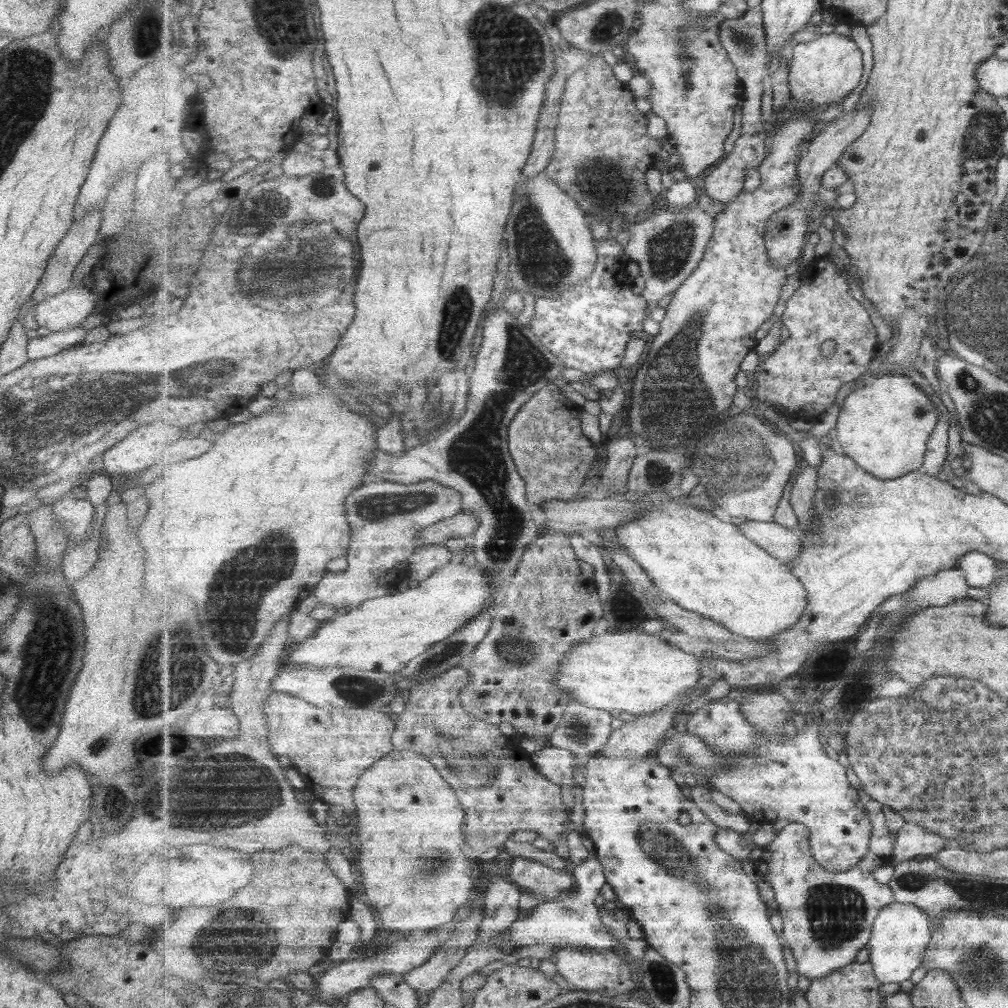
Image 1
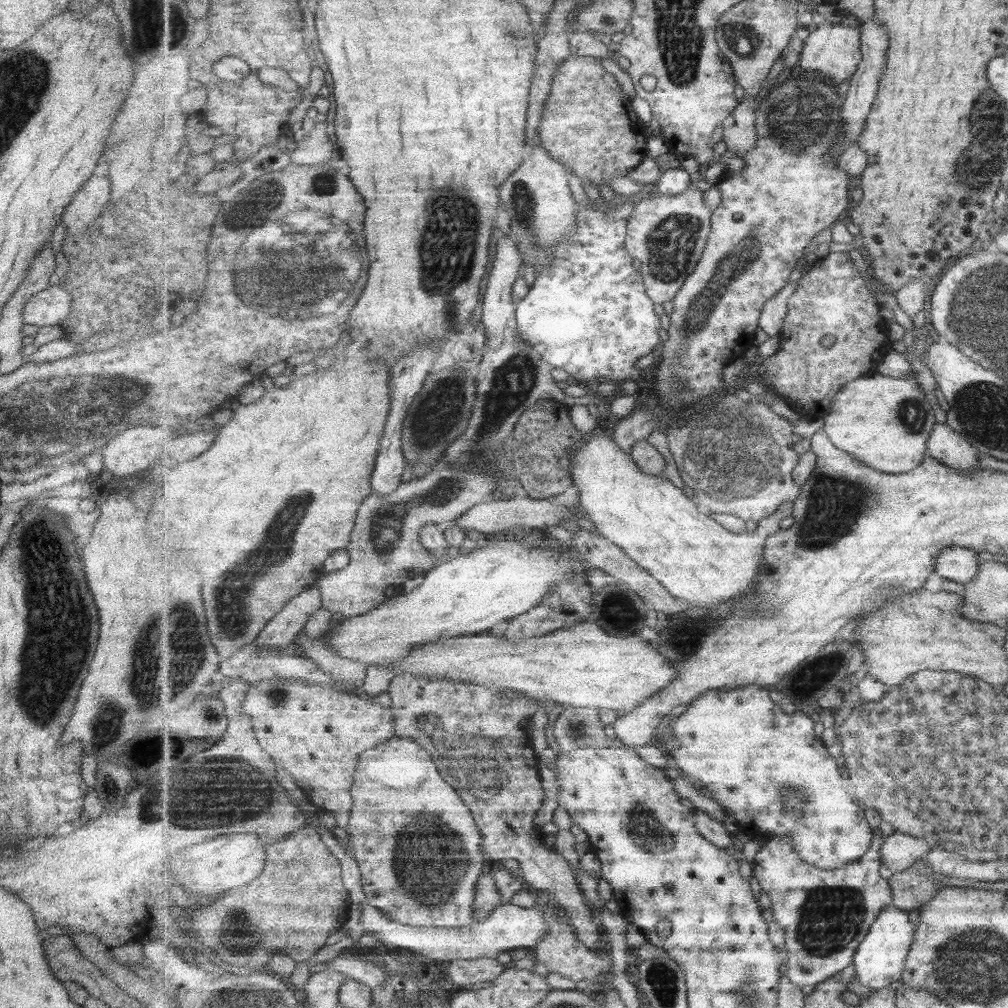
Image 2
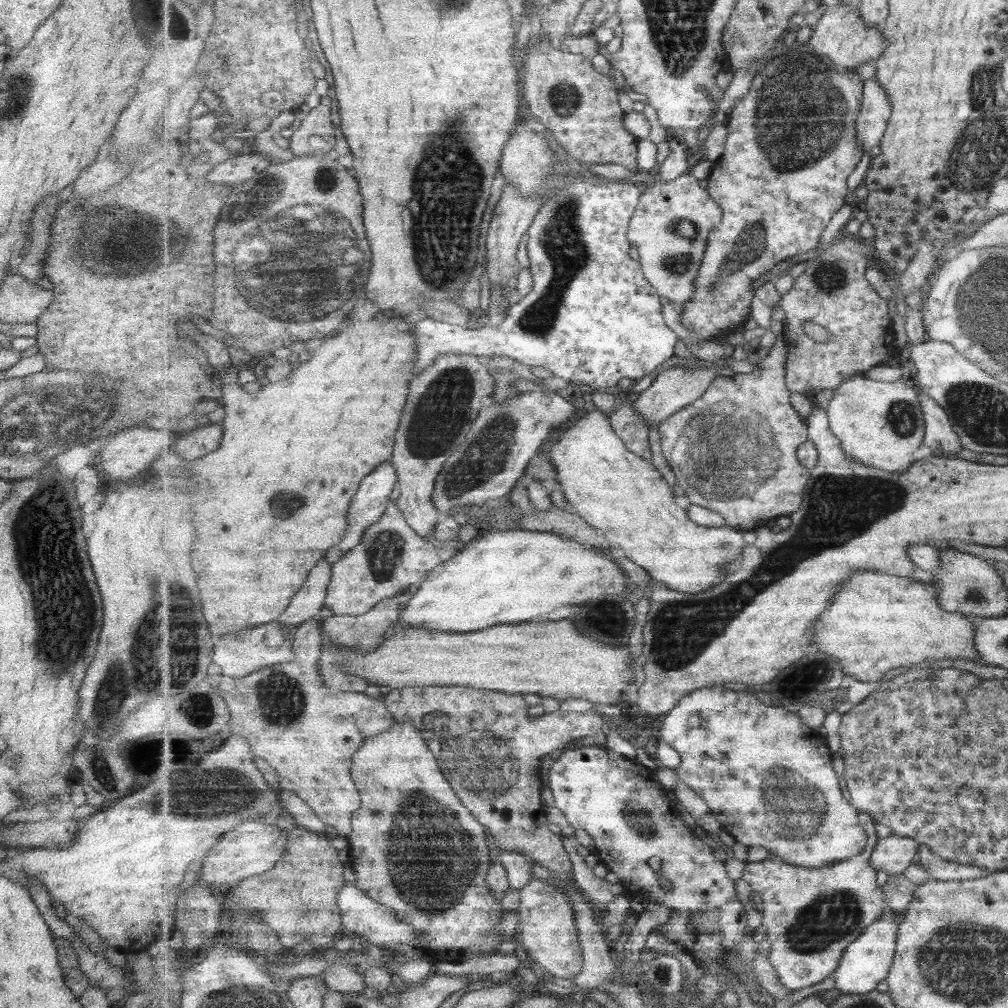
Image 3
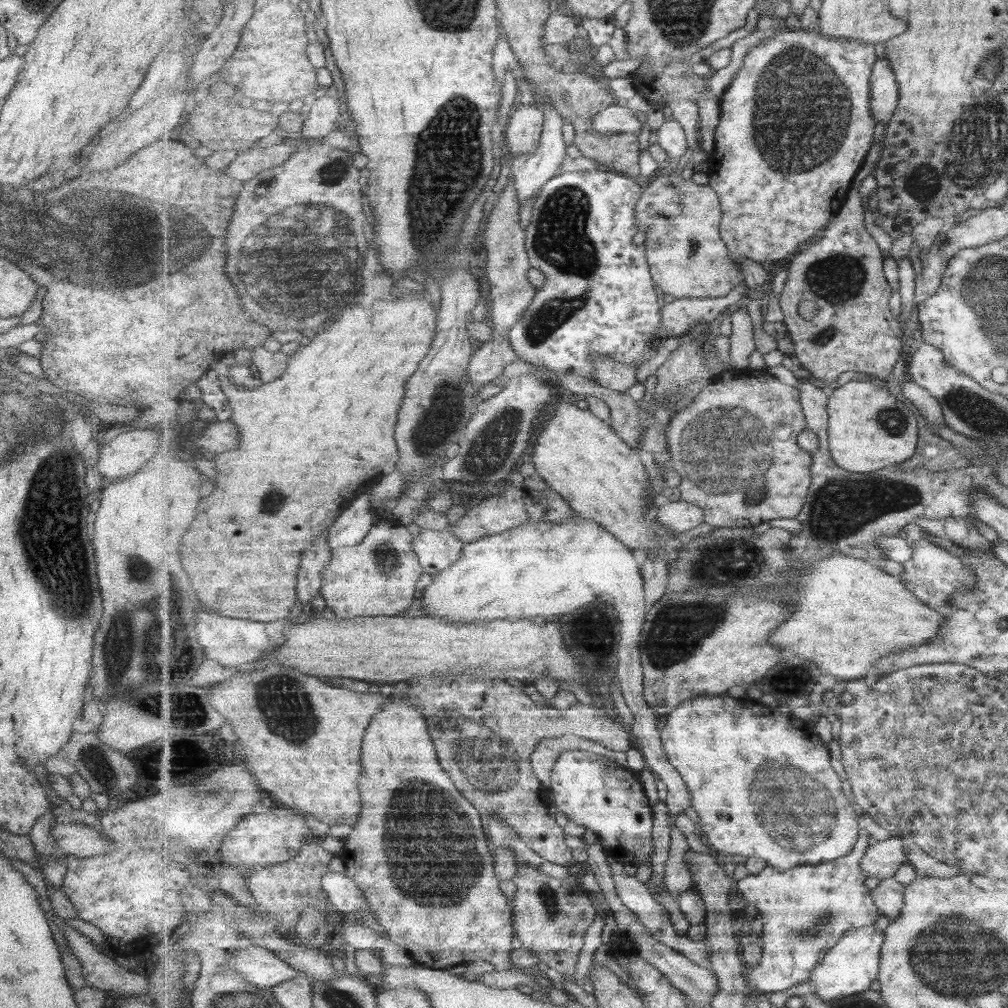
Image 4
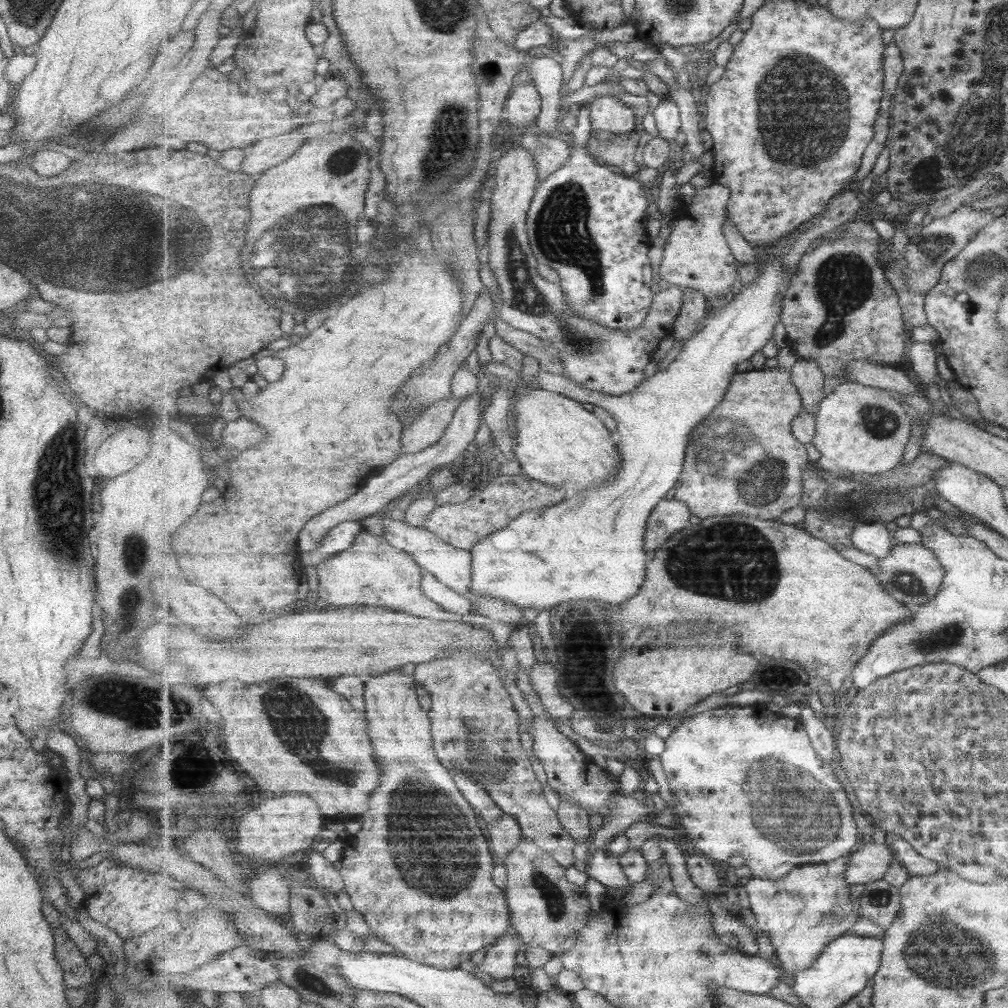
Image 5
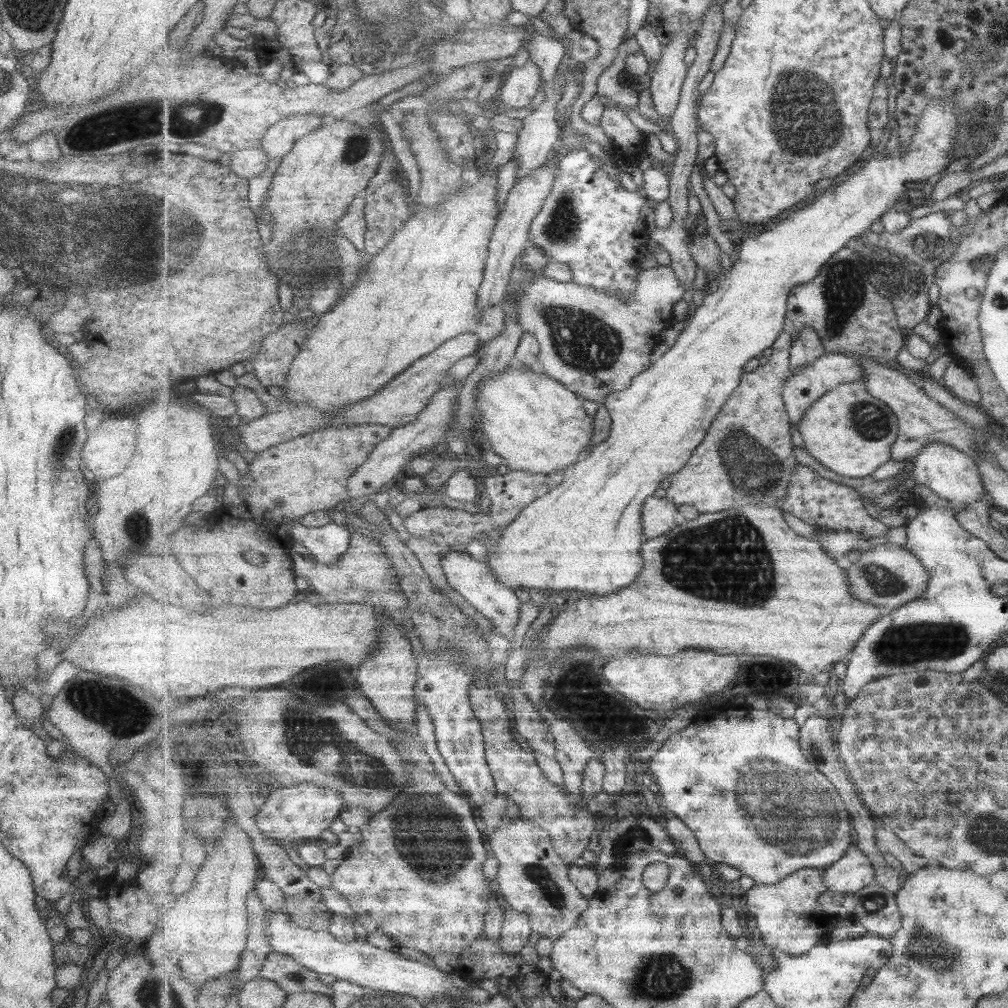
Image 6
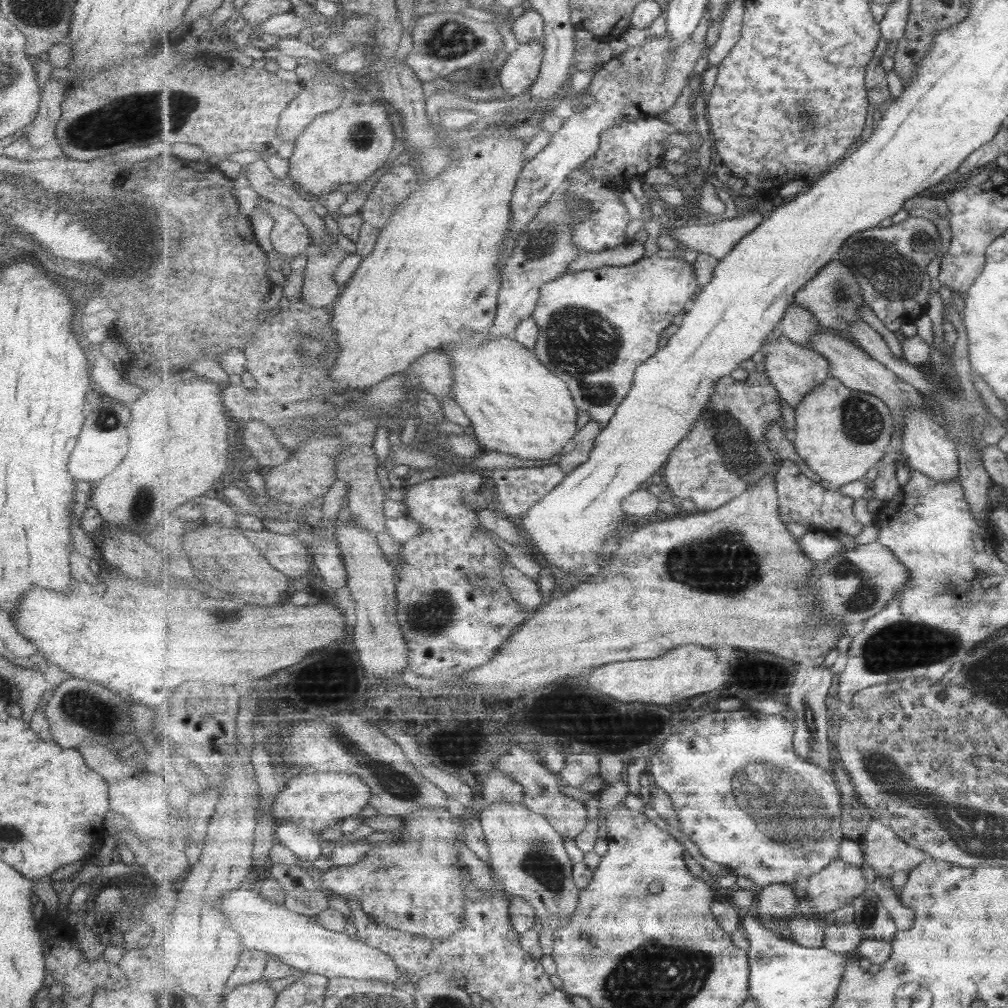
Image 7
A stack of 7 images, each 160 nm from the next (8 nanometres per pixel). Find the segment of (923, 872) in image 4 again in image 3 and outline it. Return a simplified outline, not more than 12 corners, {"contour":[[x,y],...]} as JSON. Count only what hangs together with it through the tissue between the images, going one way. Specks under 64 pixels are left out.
{"contour":[[920,843],[916,862],[937,880],[969,880],[987,870],[943,860]]}

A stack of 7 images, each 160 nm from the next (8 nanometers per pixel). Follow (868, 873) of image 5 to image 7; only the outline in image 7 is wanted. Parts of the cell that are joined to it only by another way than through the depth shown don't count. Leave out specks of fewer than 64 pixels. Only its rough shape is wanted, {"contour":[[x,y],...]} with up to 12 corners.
{"contour":[[841,858],[809,877],[798,917],[835,912],[868,887]]}

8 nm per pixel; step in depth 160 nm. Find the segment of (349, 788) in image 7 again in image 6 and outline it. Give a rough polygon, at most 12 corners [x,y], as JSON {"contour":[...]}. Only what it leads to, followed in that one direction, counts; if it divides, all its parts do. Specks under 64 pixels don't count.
{"contour":[[315,784],[273,790],[256,816],[281,846],[318,841],[348,808]]}

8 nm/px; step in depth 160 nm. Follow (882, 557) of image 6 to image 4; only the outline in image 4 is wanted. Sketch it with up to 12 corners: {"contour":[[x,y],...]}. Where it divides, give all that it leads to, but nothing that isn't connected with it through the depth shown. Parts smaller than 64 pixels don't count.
{"contour":[[931,539],[912,545],[901,578],[937,612],[951,614],[952,594],[974,574]]}

